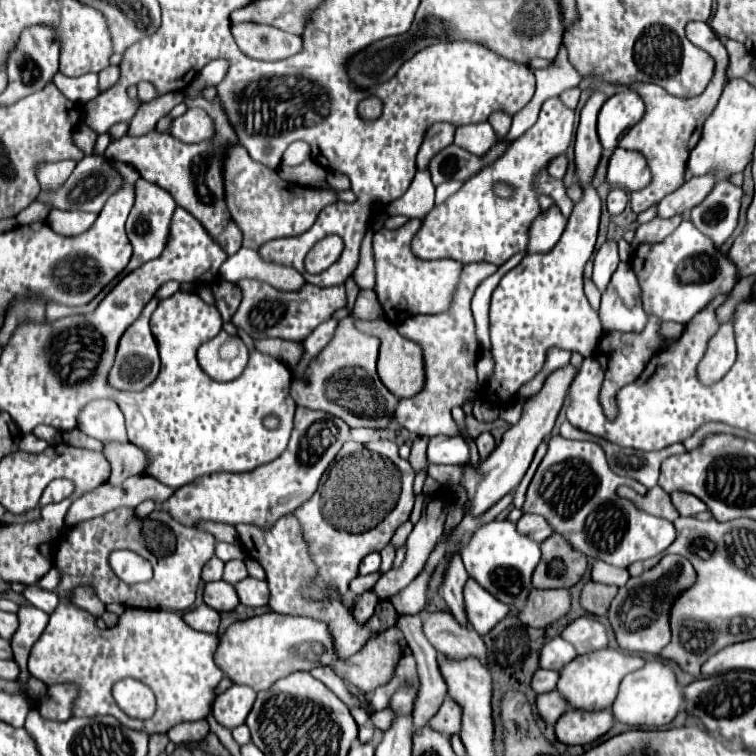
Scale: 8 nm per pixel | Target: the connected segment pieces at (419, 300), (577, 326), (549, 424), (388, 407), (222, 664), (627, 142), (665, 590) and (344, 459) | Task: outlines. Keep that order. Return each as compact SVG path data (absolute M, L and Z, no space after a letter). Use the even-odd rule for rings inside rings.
M409 219L399 229L379 229L373 237L373 253L375 253L375 293L381 303L383 315L389 323L399 325L409 315L417 313L439 313L445 311L451 303L451 293L461 275L461 263L451 259L441 261L419 261L411 253L411 237L415 237L415 229L419 229L421 219Z
M593 93L585 103L575 131L575 177L583 189L581 201L573 205L567 227L549 253L525 255L493 291L491 297L491 351L495 357L495 373L485 387L485 399L493 403L509 401L523 383L531 381L545 365L547 351L559 347L591 357L603 335L601 323L583 293L583 267L592 258L597 241L601 199L593 187L593 175L601 159L601 143L597 137L597 113L605 97Z
M567 363L565 367L555 369L543 383L541 391L531 395L525 403L523 403L523 413L517 425L509 427L501 439L501 443L495 447L495 451L481 463L479 471L475 471L473 467L465 467L465 475L461 485L467 489L469 493L469 501L471 501L471 515L481 515L483 511L487 511L493 503L497 503L501 497L505 497L509 491L513 491L519 481L523 479L535 449L539 447L539 443L551 433L555 419L559 415L559 409L563 407L563 401L567 397L569 385L577 375L577 367L573 367L571 363Z
M349 317L341 319L329 345L315 359L311 359L301 379L299 377L293 379L291 397L301 407L319 409L335 417L341 417L343 421L347 421L349 427L385 429L393 419L393 411L399 399L391 395L377 377L375 369L377 353L379 353L377 337L369 337L357 331L353 319Z
M275 611L235 621L219 635L219 649L215 651L215 663L233 681L249 685L253 691L269 689L277 679L295 671L311 671L319 665L329 665L335 659L333 641L323 621L311 617L279 615Z
M689 23L687 25L687 37L693 45L707 47L709 55L717 55L715 73L711 77L711 83L707 85L707 89L701 95L689 97L689 99L673 97L667 91L663 91L659 85L653 85L653 83L635 83L629 87L629 89L635 89L639 93L639 97L643 99L645 115L635 127L631 127L623 135L623 139L619 141L619 147L643 153L647 163L649 163L649 169L653 173L653 181L647 185L647 189L631 193L631 207L635 213L649 209L651 205L659 203L665 195L673 193L675 189L679 189L685 183L683 171L687 165L687 157L689 157L693 145L699 141L701 127L703 127L705 119L709 117L709 113L715 109L719 95L723 91L723 85L725 85L725 67L727 67L729 57L727 57L725 47L721 45L719 37L711 31L711 27L707 23Z
M665 555L653 569L641 577L631 577L627 585L619 587L611 607L607 611L615 639L623 651L657 655L671 641L669 609L677 593L687 589L695 581L695 569L683 555Z
M387 439L369 443L369 449L349 441L339 451L331 467L323 473L315 495L293 513L303 527L311 557L319 567L319 581L307 589L309 597L325 599L325 587L329 585L337 587L341 595L347 593L351 579L357 577L361 559L373 551L381 551L397 527L409 519L415 499L413 479L415 473L409 461L401 459L397 445Z

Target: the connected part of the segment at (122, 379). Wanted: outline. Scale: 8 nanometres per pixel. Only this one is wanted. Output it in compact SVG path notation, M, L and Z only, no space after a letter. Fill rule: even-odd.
M153 297L143 309L141 315L129 325L129 329L123 333L123 339L119 339L115 363L111 367L111 373L107 377L109 385L119 391L143 391L147 385L153 383L153 379L159 373L159 353L157 353L157 343L151 335L150 318L157 308L159 300Z

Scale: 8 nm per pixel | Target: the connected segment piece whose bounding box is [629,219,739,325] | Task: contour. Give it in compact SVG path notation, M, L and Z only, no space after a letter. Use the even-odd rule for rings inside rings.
M683 219L681 225L665 237L661 243L639 245L629 259L633 267L639 287L641 287L641 303L647 315L655 315L661 321L677 321L687 323L711 297L719 293L729 293L739 281L735 265L723 255L709 237L699 233L689 219Z

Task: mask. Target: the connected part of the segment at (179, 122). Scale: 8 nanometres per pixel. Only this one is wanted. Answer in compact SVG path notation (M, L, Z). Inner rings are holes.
M193 107L185 115L173 121L169 133L181 139L183 143L199 143L199 141L207 141L207 137L215 133L215 127L213 121L207 117L207 113L203 113L203 109Z

